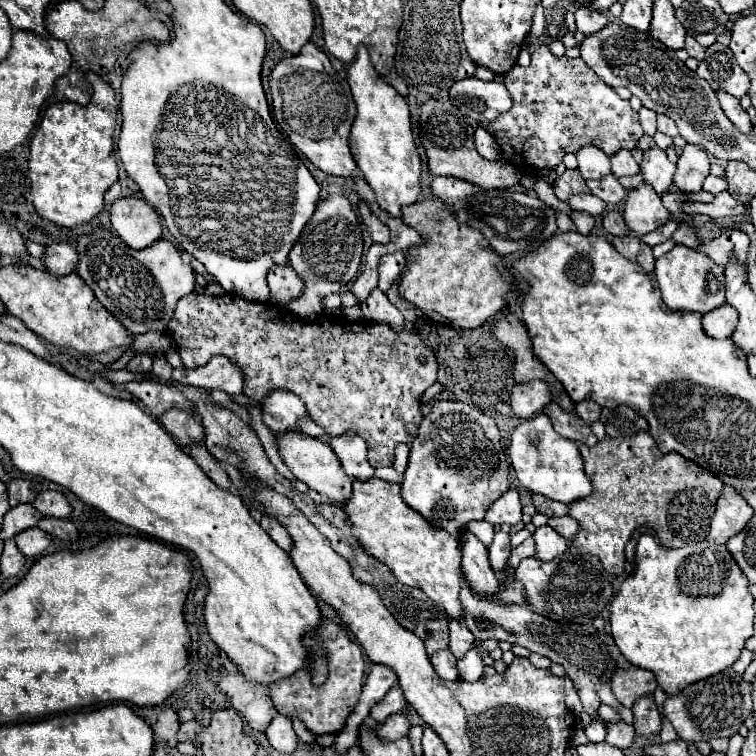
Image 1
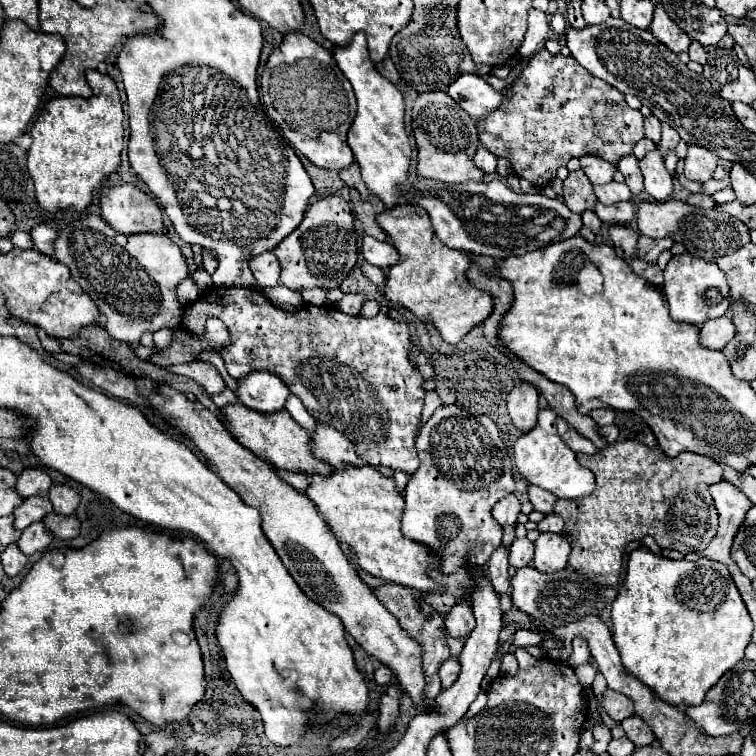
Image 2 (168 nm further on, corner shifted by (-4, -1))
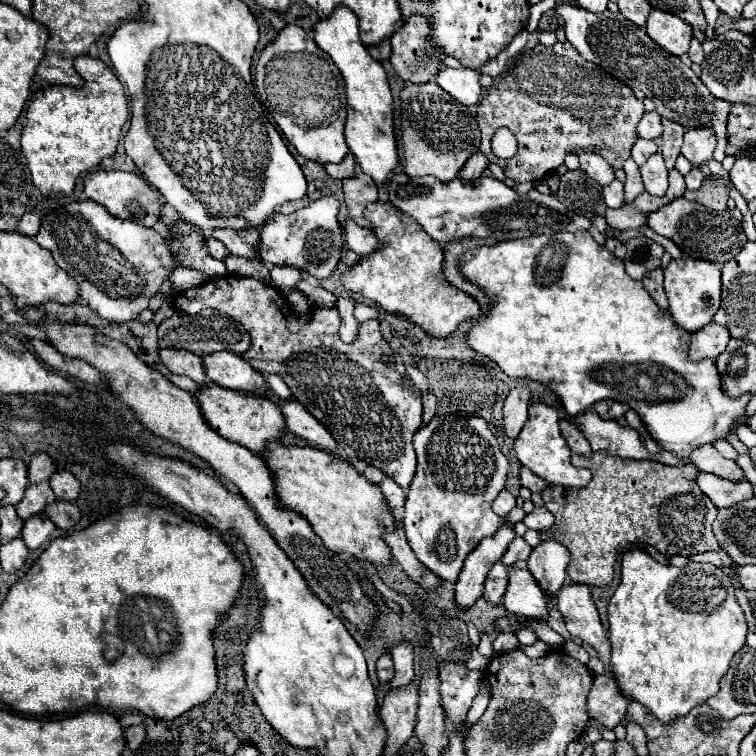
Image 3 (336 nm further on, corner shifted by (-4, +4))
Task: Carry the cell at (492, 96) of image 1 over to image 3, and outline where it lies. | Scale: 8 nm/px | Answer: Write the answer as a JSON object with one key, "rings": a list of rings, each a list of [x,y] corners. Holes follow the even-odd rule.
{"rings":[[[442,67],[440,73],[436,75],[436,83],[462,105],[476,105],[480,101],[482,87],[478,79],[480,79],[480,73],[474,69]]]}

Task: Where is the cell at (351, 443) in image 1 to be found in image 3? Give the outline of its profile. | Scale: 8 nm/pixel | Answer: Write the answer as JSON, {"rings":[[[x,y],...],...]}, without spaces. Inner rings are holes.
{"rings":[[[290,399],[290,401],[278,401],[280,409],[282,409],[282,415],[286,419],[286,425],[288,425],[288,431],[318,445],[318,447],[324,447],[324,449],[336,449],[336,441],[332,439],[332,435],[324,429],[324,425],[320,425],[296,399]]]}

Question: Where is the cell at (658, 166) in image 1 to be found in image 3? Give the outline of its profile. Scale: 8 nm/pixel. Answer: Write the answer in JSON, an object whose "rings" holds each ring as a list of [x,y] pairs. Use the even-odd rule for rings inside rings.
{"rings":[[[654,153],[642,167],[640,167],[640,173],[642,173],[642,181],[644,181],[644,187],[650,195],[654,197],[664,197],[666,189],[668,189],[668,169],[664,165],[664,159],[660,153]]]}

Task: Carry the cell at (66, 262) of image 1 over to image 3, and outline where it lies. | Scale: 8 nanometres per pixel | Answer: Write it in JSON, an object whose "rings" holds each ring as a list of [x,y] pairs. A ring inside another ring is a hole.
{"rings":[[[26,213],[26,215],[20,217],[20,221],[18,221],[18,231],[20,233],[24,233],[28,237],[34,237],[38,233],[38,229],[40,229],[40,217],[38,215]]]}

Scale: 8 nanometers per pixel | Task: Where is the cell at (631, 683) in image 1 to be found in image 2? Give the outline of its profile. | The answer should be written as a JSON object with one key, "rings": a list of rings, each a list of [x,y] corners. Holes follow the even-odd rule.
{"rings":[[[606,690],[606,696],[602,698],[600,704],[614,722],[622,722],[624,718],[632,716],[632,700],[620,692]]]}

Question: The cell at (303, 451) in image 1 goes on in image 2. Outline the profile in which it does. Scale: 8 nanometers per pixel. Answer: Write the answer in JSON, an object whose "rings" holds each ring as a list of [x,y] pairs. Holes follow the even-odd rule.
{"rings":[[[232,404],[232,406],[224,406],[224,416],[228,418],[224,422],[226,430],[236,436],[236,440],[246,446],[248,450],[252,450],[256,456],[266,458],[274,468],[284,468],[288,472],[300,472],[300,474],[310,474],[310,476],[328,476],[330,472],[334,472],[334,468],[328,462],[318,460],[312,454],[312,436],[308,430],[304,430],[290,414],[288,410],[280,410],[278,414],[260,414],[260,412],[252,412],[242,404]]]}

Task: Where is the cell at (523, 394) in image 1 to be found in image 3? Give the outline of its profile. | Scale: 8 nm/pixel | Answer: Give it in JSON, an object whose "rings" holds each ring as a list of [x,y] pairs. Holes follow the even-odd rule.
{"rings":[[[526,385],[510,391],[510,395],[504,401],[504,409],[502,409],[506,437],[510,439],[518,437],[524,423],[528,421],[528,405],[530,405],[530,391]]]}

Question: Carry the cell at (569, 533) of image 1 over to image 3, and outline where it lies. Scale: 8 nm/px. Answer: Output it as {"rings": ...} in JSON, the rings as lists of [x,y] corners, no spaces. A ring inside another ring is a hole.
{"rings":[[[534,507],[534,511],[524,517],[524,525],[536,531],[548,529],[552,523],[554,523],[554,515],[546,507]]]}

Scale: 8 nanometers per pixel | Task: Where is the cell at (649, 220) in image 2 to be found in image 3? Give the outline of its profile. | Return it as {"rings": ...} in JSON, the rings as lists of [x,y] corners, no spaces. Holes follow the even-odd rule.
{"rings":[[[676,199],[670,205],[660,207],[658,211],[648,215],[648,227],[652,227],[658,235],[672,239],[686,257],[696,257],[712,263],[726,263],[746,245],[746,235],[742,231],[742,223],[732,217],[728,211],[712,211],[688,199]]]}

